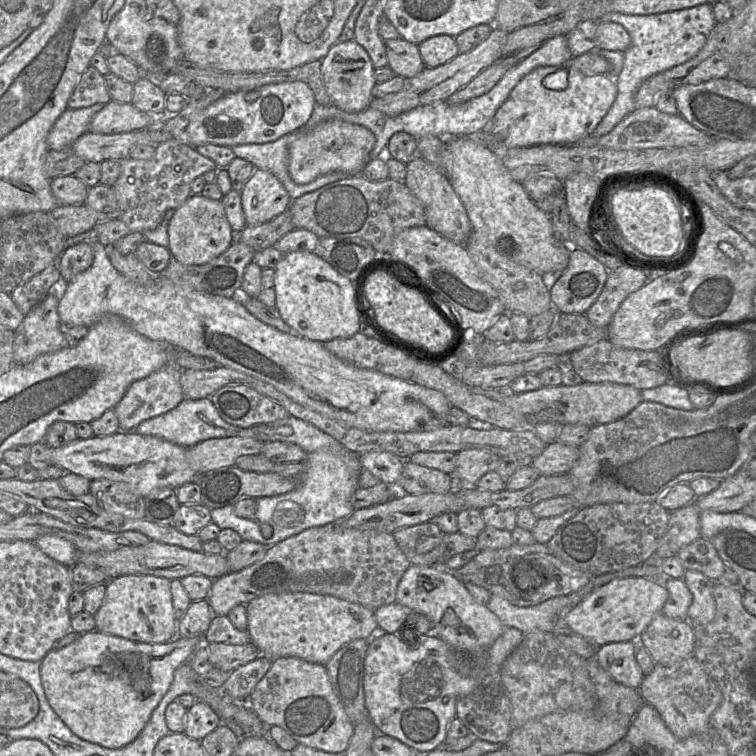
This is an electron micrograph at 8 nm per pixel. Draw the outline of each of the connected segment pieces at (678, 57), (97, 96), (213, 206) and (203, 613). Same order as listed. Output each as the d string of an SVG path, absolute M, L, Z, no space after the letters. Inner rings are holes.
M701 4L691 8L650 15L628 15L618 12L605 14L599 21L621 25L631 38L629 48L624 52L624 64L615 79L617 96L607 114L592 132L601 137L609 132L635 110L635 95L647 78L683 64L695 57L703 48L716 24L712 5Z
M89 66L71 94L67 108L89 107L96 103L106 104L111 101L105 77L94 67Z
M191 195L186 202L175 209L168 224L168 249L172 259L184 265L204 265L223 254L234 242L236 234L232 230L221 200L212 200L201 195Z
M207 599L192 601L178 622L177 634L182 638L204 637L214 618Z

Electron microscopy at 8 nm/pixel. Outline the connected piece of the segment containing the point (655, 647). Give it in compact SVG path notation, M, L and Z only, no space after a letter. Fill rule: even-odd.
M657 614L640 635L640 641L656 664L673 665L694 652L694 630L688 620Z

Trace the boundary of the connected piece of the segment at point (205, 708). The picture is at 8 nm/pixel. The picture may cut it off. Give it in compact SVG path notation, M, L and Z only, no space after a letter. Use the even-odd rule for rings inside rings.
M197 700L187 709L184 733L200 741L219 724L221 724L221 718L212 707L201 700Z

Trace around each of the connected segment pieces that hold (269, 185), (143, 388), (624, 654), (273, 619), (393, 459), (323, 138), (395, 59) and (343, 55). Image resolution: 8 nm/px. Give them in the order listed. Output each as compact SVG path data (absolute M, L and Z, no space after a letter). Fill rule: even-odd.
M255 169L241 190L241 202L247 226L256 226L285 212L292 199L276 176Z
M168 364L146 378L130 385L114 411L122 431L133 431L145 420L162 415L177 407L184 399L180 378L182 370L174 364Z
M632 641L611 642L598 647L596 659L616 682L638 689L644 678Z
M271 593L257 597L245 605L247 632L260 656L271 660L280 657L297 657L326 666L333 655L346 643L356 639L369 640L378 627L374 611L331 595L312 593Z
M370 451L359 454L362 466L387 485L395 485L401 477L404 460L391 452Z
M342 120L323 121L311 129L299 131L289 146L288 172L296 184L307 184L332 171L359 175L370 159L374 134L364 126Z
M399 39L384 42L388 59L388 67L395 75L411 78L418 75L426 67L418 50L418 45Z
M354 39L333 45L321 60L321 74L332 105L348 113L358 113L368 108L376 84L374 69L369 54Z

